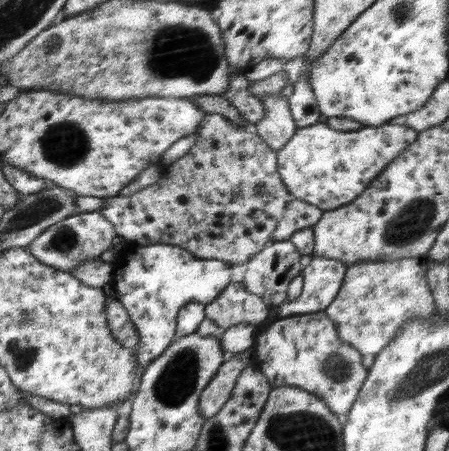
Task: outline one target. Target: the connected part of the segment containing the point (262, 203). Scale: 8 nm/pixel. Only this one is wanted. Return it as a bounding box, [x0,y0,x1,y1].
[101,114,291,265]

